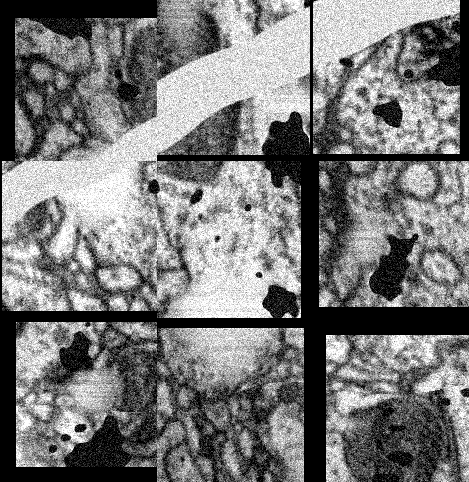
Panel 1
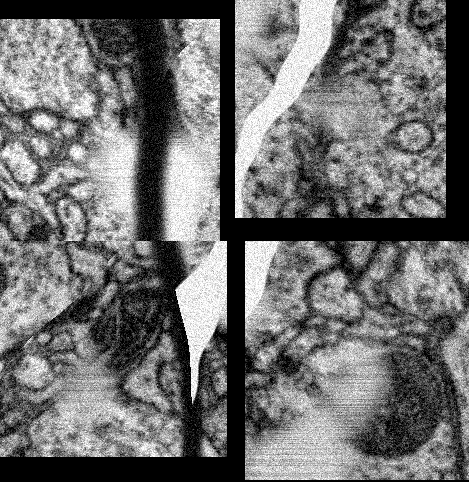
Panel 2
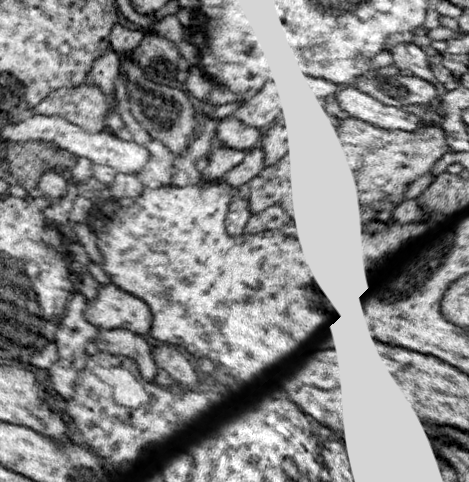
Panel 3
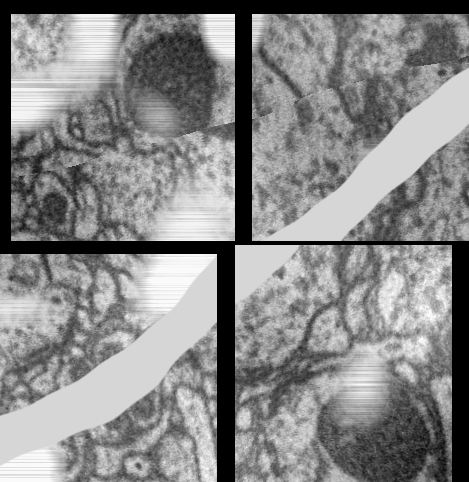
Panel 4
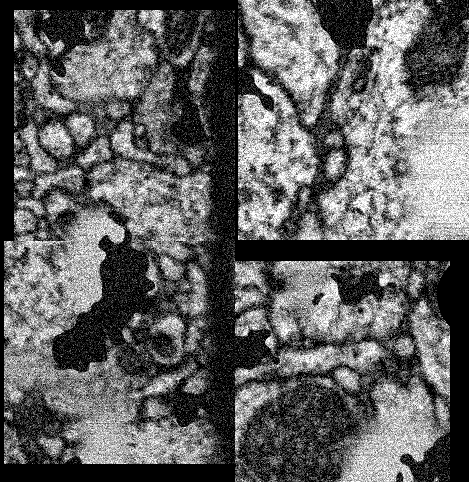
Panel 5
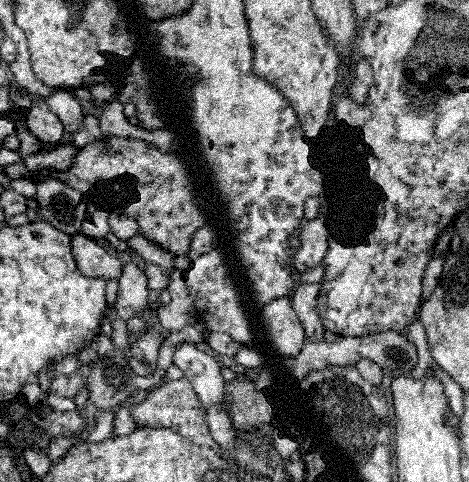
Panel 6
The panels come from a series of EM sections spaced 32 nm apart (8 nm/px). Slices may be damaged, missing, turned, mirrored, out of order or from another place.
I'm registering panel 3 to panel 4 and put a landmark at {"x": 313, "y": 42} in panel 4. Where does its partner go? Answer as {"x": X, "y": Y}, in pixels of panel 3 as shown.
{"x": 316, "y": 391}

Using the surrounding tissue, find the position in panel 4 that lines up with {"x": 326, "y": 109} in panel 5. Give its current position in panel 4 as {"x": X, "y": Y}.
{"x": 372, "y": 99}

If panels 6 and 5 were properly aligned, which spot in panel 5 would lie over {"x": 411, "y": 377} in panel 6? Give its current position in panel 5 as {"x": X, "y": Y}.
{"x": 396, "y": 386}

